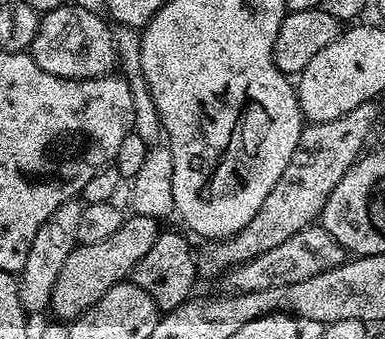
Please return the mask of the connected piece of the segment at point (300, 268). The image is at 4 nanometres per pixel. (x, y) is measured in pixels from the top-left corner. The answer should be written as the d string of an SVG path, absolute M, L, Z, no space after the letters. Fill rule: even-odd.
M320 226L301 228L287 242L251 258L245 264L238 264L228 269L224 277L226 289L233 292L262 292L264 288L278 288L295 282L303 282L307 278L315 278L315 274L323 274L335 266L344 264L347 253L327 230ZM229 276L229 277L228 277Z

